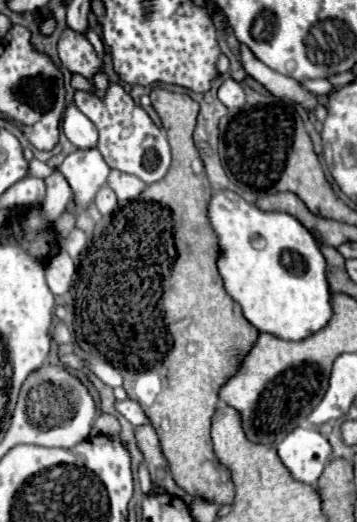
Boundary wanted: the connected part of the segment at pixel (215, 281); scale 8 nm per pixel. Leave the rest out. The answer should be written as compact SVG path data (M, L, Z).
M158 86L152 88L150 100L168 134L172 164L164 180L150 184L140 194L140 200L164 204L164 208L172 212L172 224L176 224L176 264L172 264L172 272L164 276L164 292L160 292L160 312L164 312L172 348L168 350L168 360L164 360L164 372L158 372L162 390L154 404L142 406L142 410L160 436L160 450L168 460L176 484L190 496L226 506L234 500L234 484L228 470L212 452L210 420L220 386L240 368L242 358L258 338L258 330L242 316L240 306L228 296L216 268L220 250L206 214L212 190L192 140L200 110L198 102L188 94L168 92Z

